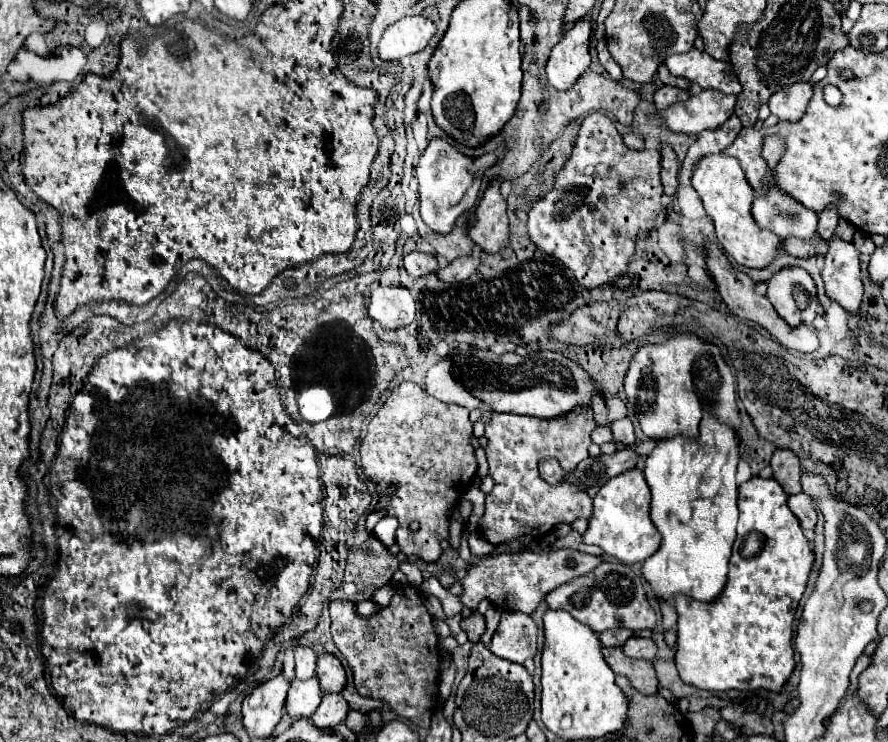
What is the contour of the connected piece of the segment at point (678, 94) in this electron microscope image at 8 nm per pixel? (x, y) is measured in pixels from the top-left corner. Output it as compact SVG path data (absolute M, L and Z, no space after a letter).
M663 85L661 89L655 91L655 107L665 109L671 103L685 101L685 97L689 97L689 91L679 89L679 87L671 87L671 85Z

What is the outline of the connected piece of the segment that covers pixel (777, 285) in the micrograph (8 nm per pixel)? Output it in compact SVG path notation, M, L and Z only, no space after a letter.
M785 267L785 269L781 269L769 281L769 291L767 291L767 299L775 307L777 315L787 321L789 327L797 327L797 325L807 323L805 321L807 315L797 309L797 303L793 299L793 287L795 285L801 285L803 289L807 289L809 297L815 303L815 283L809 277L809 273L805 269L801 269L801 267Z

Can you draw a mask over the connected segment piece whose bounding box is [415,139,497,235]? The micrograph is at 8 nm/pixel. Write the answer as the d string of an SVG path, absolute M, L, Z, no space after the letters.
M431 139L415 171L415 177L419 179L419 213L423 223L431 227L435 233L447 235L453 229L455 221L475 205L483 173L491 165L495 165L495 161L497 157L493 153L471 159L459 153L445 139Z

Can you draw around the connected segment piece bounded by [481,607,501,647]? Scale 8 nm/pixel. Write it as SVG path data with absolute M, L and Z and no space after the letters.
M489 607L489 609L487 609L487 613L485 613L487 629L485 629L483 637L481 637L481 643L483 643L483 645L487 645L487 647L489 647L489 643L491 643L491 637L493 637L493 633L495 633L497 625L499 625L499 615L501 615L501 611L499 611L499 609L495 609L495 607Z

